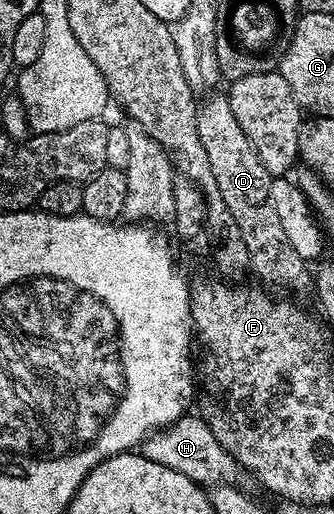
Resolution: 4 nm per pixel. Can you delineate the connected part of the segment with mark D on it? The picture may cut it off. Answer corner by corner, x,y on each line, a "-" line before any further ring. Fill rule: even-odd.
225,93
214,94
206,103
203,101
198,106
196,127
199,128
200,141
208,152
212,171
217,184
220,184
228,212
232,212
232,217
244,236
250,253
250,270
253,277
258,277
259,283
267,282
262,283
267,287
275,286
270,287
275,291
295,290
296,293
302,294
309,286
311,289
312,274
306,271
307,259
302,258
300,252
296,252
284,232
284,224
280,224
278,206
272,196
275,179
268,172
268,168
264,168
260,156
256,156
248,136
244,136
244,128
240,128
240,123
230,107
229,97

